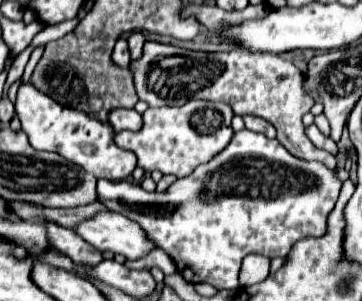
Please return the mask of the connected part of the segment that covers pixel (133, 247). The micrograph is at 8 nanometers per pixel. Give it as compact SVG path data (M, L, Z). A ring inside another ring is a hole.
M97 212L71 226L71 230L97 250L123 254L127 260L137 260L155 248L135 222L113 212Z

